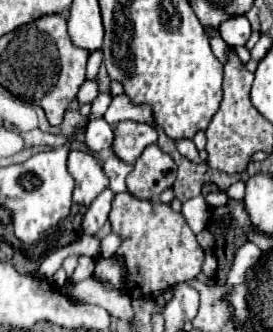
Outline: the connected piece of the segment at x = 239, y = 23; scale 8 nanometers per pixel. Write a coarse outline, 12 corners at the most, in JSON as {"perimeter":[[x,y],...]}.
{"perimeter":[[245,16],[223,22],[219,32],[229,46],[245,46],[251,24]]}

